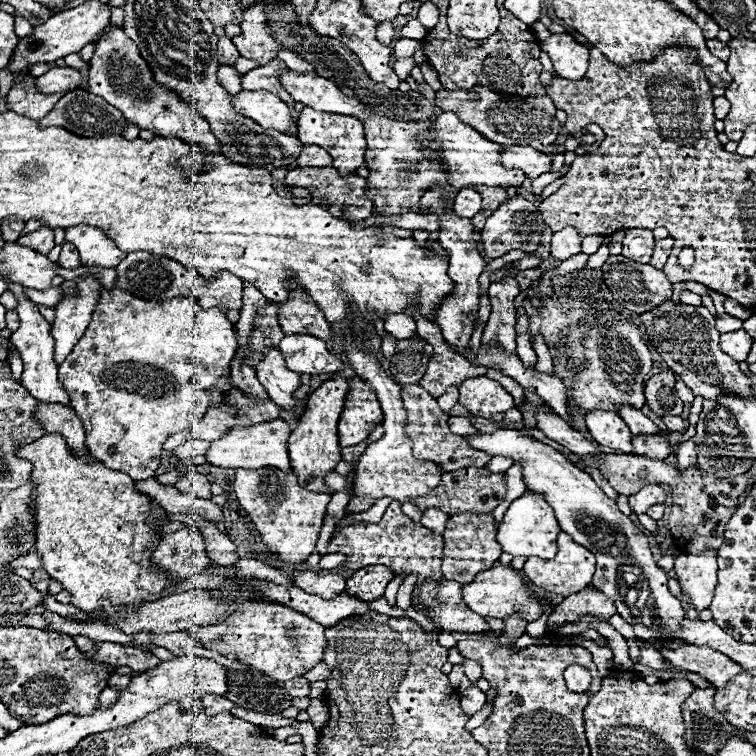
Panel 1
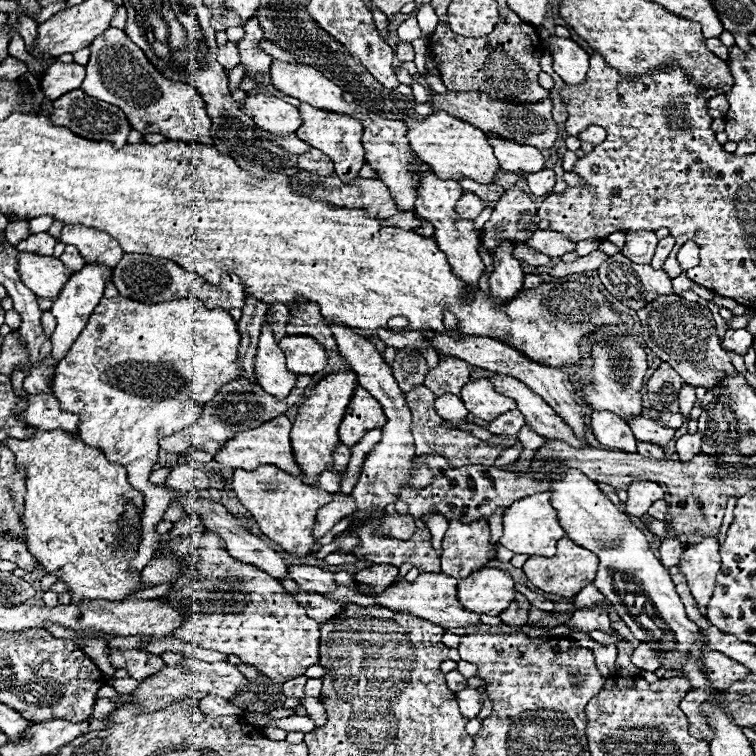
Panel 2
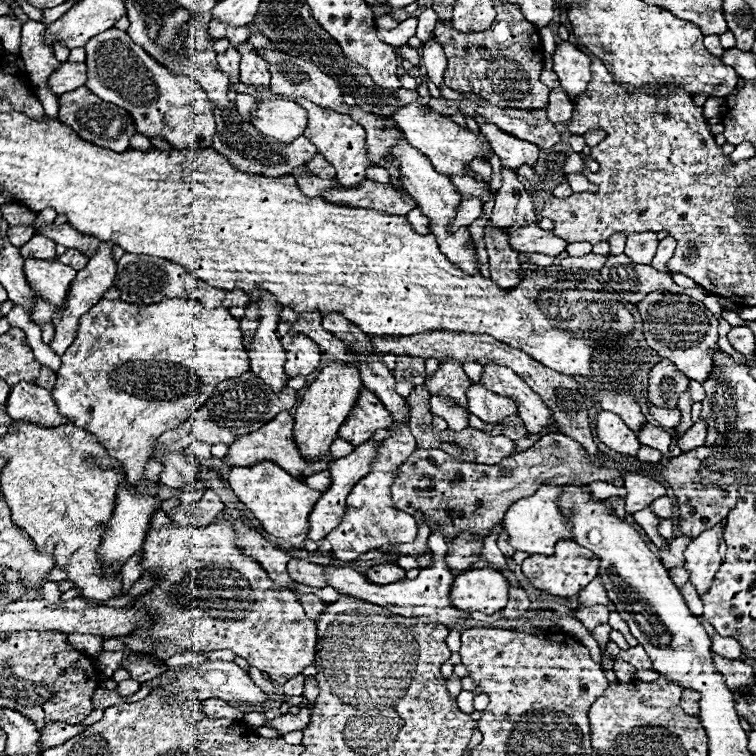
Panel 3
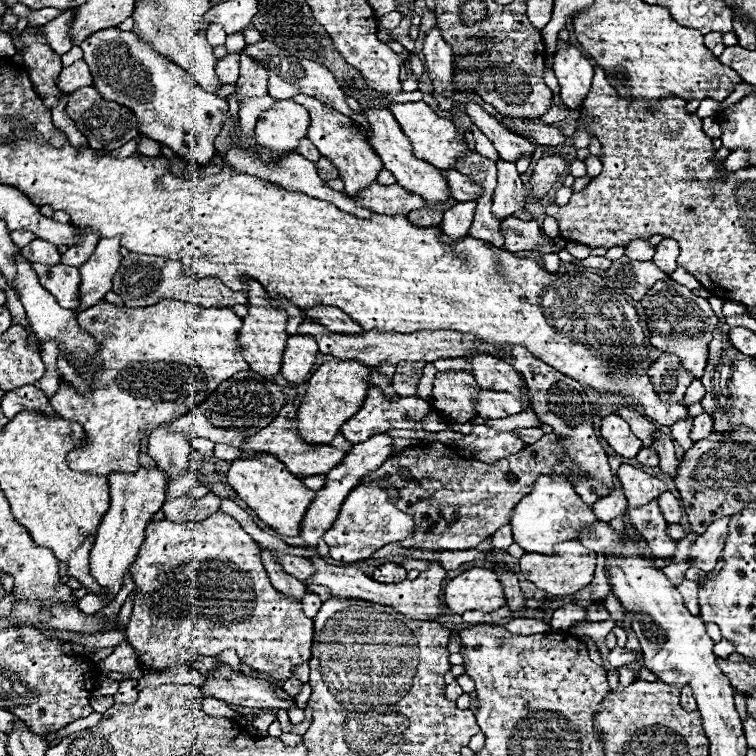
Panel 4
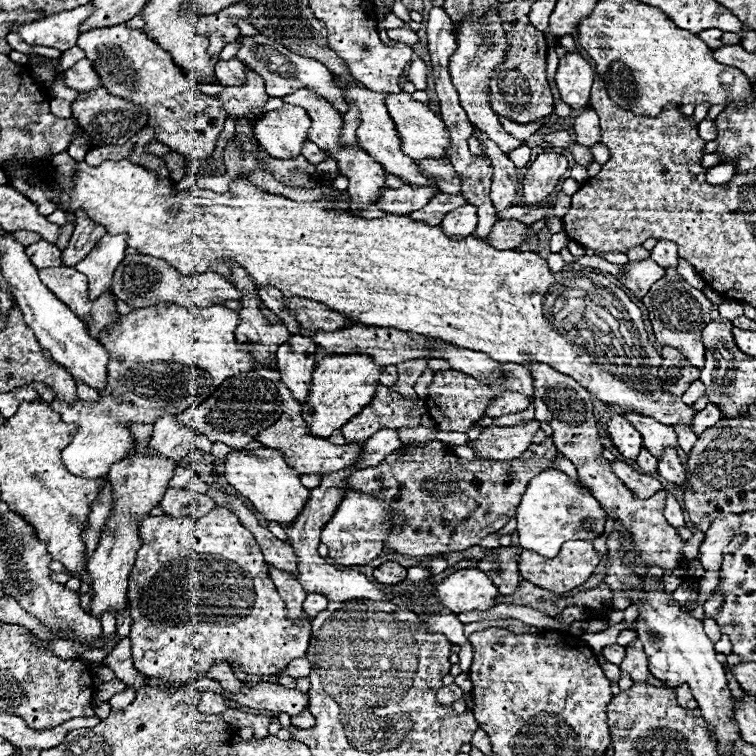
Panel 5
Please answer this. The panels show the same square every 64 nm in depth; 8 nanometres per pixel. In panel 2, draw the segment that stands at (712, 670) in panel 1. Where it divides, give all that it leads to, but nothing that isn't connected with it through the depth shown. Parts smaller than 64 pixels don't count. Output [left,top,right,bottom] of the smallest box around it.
[704,648,748,690]

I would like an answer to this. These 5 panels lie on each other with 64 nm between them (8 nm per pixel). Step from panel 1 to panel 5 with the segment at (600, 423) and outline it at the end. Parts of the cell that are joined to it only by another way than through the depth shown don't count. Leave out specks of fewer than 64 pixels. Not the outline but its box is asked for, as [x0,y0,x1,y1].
[608,414,642,460]

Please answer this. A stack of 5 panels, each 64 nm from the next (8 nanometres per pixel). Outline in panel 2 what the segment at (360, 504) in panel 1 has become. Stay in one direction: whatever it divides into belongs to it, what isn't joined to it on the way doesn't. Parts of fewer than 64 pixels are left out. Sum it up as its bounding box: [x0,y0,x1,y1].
[312,488,354,540]

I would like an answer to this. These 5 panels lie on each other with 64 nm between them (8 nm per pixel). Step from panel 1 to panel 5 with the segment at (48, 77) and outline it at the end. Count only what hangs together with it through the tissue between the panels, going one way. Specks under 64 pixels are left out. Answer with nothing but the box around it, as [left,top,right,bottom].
[64,58,100,92]

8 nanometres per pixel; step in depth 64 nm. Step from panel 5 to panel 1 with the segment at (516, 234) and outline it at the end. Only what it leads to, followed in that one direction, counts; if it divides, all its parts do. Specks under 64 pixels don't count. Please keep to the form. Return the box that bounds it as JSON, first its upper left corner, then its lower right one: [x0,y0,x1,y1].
[550,230,582,260]

